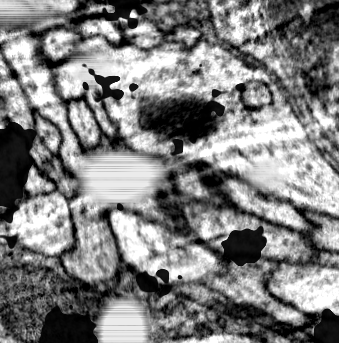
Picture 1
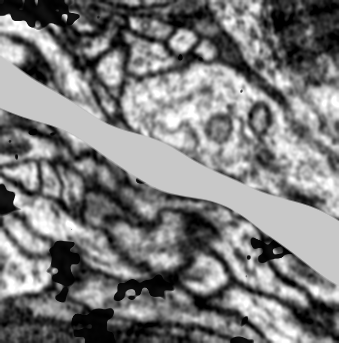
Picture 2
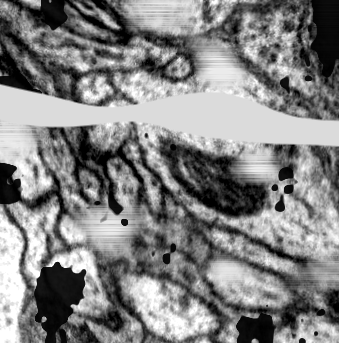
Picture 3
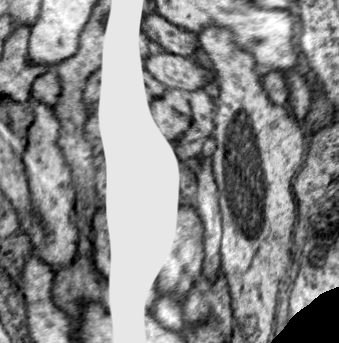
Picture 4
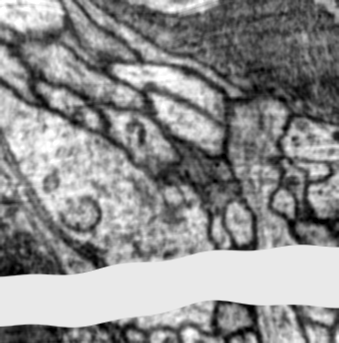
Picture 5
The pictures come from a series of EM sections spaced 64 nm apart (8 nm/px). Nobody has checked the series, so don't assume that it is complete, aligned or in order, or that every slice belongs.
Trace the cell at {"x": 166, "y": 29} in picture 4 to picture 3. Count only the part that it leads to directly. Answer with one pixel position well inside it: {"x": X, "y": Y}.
{"x": 94, "y": 90}

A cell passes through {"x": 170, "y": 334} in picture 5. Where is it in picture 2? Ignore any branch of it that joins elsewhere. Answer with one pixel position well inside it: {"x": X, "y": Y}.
{"x": 183, "y": 42}

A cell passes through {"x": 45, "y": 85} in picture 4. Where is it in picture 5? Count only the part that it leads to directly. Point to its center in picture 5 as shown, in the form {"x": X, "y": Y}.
{"x": 318, "y": 169}

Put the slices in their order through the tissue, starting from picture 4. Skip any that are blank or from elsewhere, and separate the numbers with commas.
4, 3, 1, 5, 2

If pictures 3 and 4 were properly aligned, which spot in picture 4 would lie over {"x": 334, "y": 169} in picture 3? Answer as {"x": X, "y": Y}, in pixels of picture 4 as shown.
{"x": 294, "y": 269}

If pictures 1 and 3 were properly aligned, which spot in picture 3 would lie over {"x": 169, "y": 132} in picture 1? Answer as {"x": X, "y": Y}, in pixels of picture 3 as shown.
{"x": 208, "y": 195}

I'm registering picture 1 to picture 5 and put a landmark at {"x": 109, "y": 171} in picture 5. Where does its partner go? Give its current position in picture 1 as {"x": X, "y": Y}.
{"x": 227, "y": 135}

